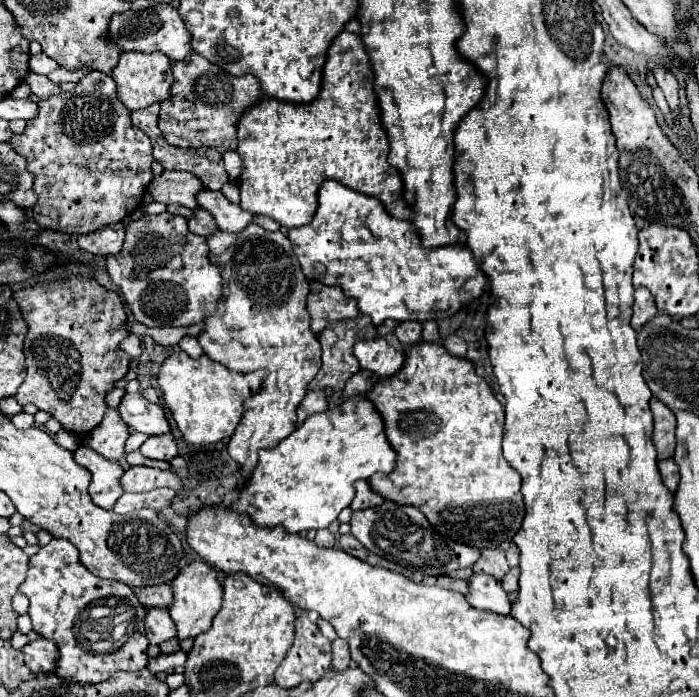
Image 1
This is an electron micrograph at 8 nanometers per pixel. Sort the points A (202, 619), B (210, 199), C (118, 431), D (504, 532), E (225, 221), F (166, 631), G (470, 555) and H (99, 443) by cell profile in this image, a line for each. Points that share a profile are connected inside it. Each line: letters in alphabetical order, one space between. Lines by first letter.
A
B E
C H
D
F
G

